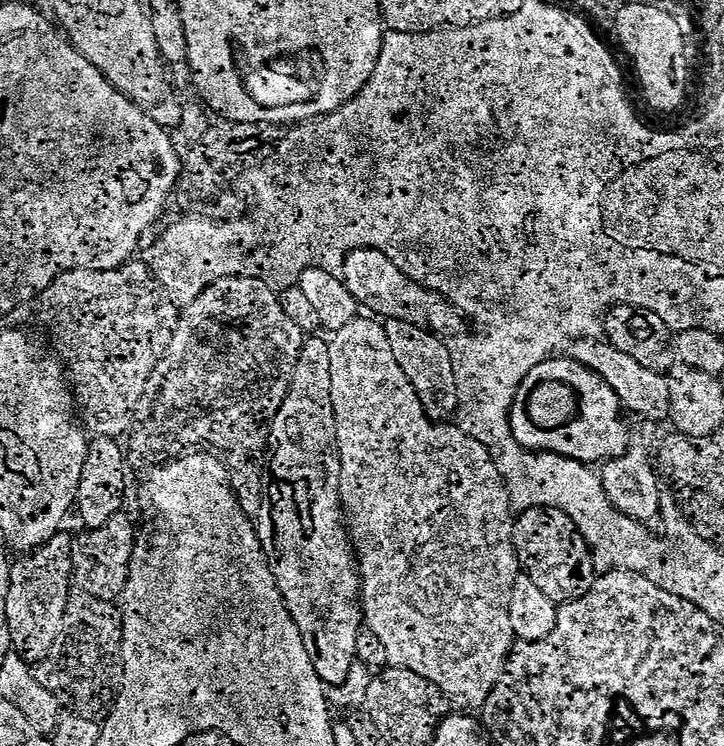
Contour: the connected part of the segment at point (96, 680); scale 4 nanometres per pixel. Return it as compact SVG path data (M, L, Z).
M73 591L68 599L64 627L60 636L54 642L51 654L46 659L35 665L34 671L38 682L46 686L46 690L56 693L65 705L73 709L75 715L85 716L87 720L103 721L111 707L116 703L116 698L124 679L124 618L118 614L108 600L95 596L92 592Z

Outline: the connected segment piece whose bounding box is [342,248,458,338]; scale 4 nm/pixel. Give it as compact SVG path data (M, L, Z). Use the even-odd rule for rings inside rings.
M359 248L344 259L342 279L350 294L360 303L361 309L370 311L385 321L401 320L416 328L426 328L441 338L449 338L456 332L458 310L445 296L414 282L386 254L373 248Z

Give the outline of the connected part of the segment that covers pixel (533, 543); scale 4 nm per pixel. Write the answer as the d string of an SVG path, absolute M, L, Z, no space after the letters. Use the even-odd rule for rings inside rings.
M537 506L523 509L512 525L512 541L523 575L529 576L538 585L538 590L558 606L582 598L592 589L598 575L592 551L578 526L574 526L560 508Z

